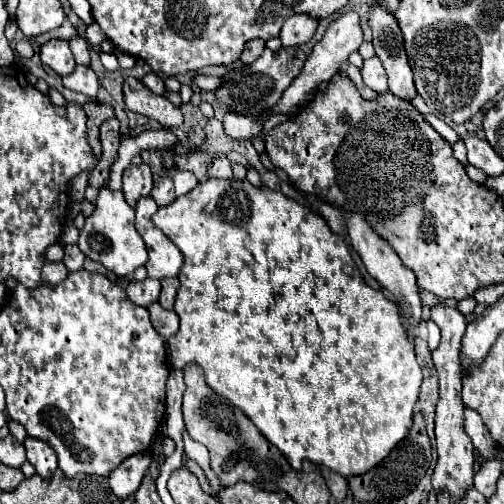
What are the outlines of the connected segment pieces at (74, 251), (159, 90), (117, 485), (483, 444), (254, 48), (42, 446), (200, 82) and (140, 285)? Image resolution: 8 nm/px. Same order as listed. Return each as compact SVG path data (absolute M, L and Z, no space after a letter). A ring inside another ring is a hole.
M75 244L65 246L65 258L63 258L63 264L67 266L69 272L81 270L81 268L83 268L83 260L85 260L85 256L83 256L83 252L81 252Z
M147 74L145 78L143 78L143 84L149 88L149 90L153 90L155 94L159 94L159 96L163 96L167 90L165 90L165 84L163 84L163 80L157 76L157 74Z
M149 452L147 454L133 454L131 458L123 460L109 474L109 486L111 486L113 494L119 496L121 500L131 496L139 488L149 464L151 464L151 454Z
M465 408L465 412L463 412L463 426L465 426L467 436L473 440L473 446L475 446L487 460L491 460L493 454L495 454L495 442L493 442L487 426L483 424L483 420L477 416L475 410Z
M255 38L255 40L247 42L247 44L245 44L245 50L243 50L243 54L241 54L241 62L243 62L243 64L255 62L255 58L259 58L259 56L263 54L263 50L265 50L265 42L263 42L263 40Z
M27 436L25 450L27 450L27 460L35 466L37 474L41 478L51 478L51 474L57 470L57 458L55 458L55 452L51 450L51 446L47 446L47 442L43 442L43 440Z
M197 76L195 78L195 84L201 88L201 90L211 90L215 92L219 88L219 84L223 84L221 78L215 78L215 76Z
M153 278L131 280L125 292L127 292L127 296L129 296L135 304L147 308L151 302L155 302L155 300L159 298L161 284L159 284L159 280L153 280Z

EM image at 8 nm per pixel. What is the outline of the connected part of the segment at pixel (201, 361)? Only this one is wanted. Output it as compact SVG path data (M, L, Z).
M231 178L199 182L189 194L179 196L169 206L159 208L153 214L153 224L167 234L167 238L181 250L185 258L179 272L181 286L173 306L175 314L179 316L179 332L167 340L169 364L175 368L183 368L191 362L199 364L205 370L207 384L233 406L241 408L261 430L261 434L285 454L295 470L301 468L303 460L311 460L313 464L325 466L345 478L359 476L377 466L395 448L395 444L409 434L413 424L413 408L421 386L421 368L415 358L413 340L409 340L399 306L383 292L377 292L365 284L351 258L349 246L341 236L329 230L327 222L319 214L313 214L305 206L279 192L269 188L255 188L249 180Z

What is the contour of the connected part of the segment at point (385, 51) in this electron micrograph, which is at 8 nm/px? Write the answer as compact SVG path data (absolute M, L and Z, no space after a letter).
M373 2L369 6L369 26L373 32L375 54L379 56L387 72L389 90L399 98L411 100L417 92L411 66L407 64L403 34L385 2Z

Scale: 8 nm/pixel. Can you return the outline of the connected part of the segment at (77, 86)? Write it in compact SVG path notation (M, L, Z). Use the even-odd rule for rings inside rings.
M75 66L75 70L67 76L63 76L61 82L65 88L69 88L73 92L81 92L89 98L95 98L97 90L99 90L99 80L97 80L95 72L87 66Z

